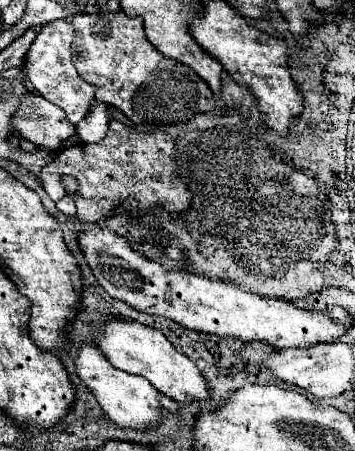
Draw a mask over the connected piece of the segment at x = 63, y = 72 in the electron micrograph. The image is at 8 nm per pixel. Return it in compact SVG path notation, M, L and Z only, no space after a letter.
M57 19L53 23L43 25L37 31L37 37L27 51L25 77L35 85L37 93L41 97L45 97L53 105L61 107L65 111L67 119L73 125L77 125L77 121L81 121L89 113L89 105L95 101L95 85L89 85L87 81L83 81L71 61L73 35L75 35L75 29L65 19Z

